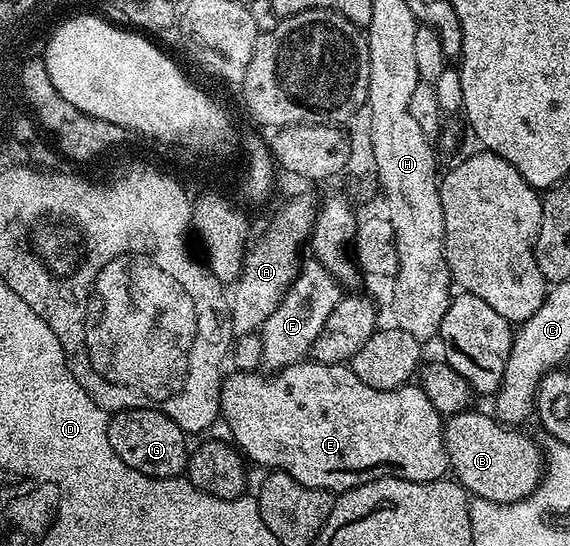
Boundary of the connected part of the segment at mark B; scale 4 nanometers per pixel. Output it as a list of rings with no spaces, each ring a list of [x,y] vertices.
[[[466,410],[444,421],[445,449],[452,475],[470,497],[510,504],[527,498],[541,483],[543,448],[520,427],[501,423],[496,415]]]

